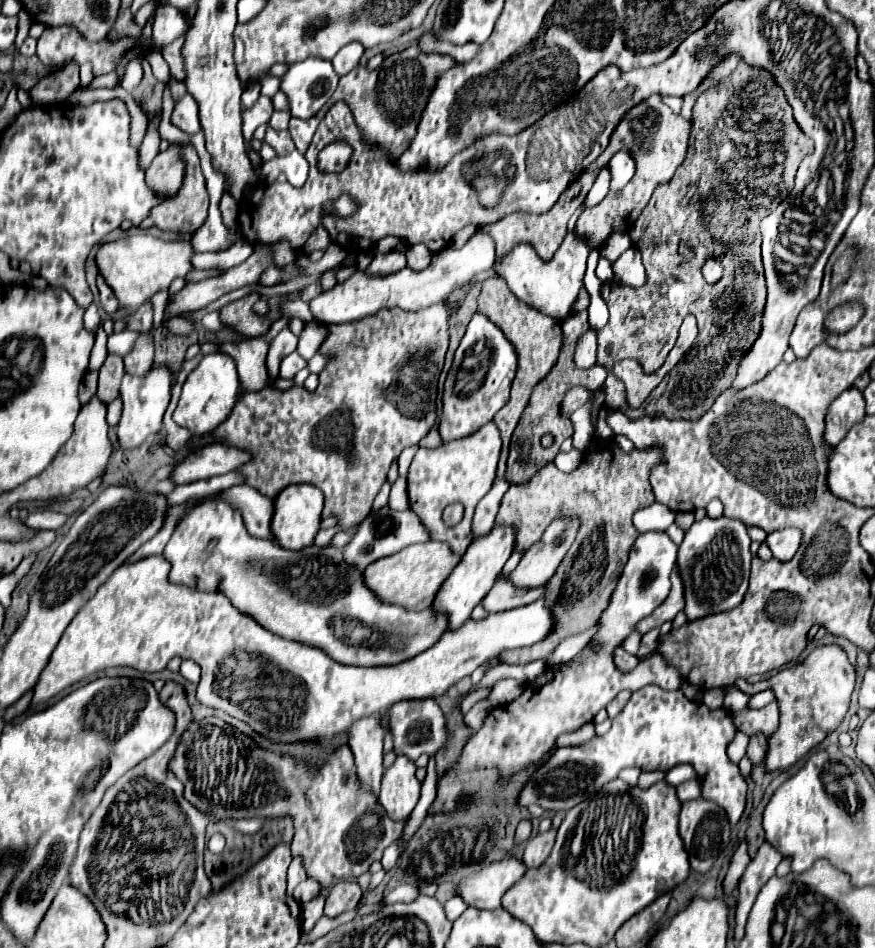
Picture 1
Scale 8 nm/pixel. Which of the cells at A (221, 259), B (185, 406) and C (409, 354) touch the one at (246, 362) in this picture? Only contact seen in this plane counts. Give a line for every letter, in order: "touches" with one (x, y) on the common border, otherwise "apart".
A: apart
B: touches (236, 369)
C: touches (255, 390)

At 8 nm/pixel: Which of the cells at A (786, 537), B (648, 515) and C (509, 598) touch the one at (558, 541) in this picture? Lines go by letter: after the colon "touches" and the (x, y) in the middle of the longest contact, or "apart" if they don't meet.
A: apart
B: apart
C: touches (522, 589)

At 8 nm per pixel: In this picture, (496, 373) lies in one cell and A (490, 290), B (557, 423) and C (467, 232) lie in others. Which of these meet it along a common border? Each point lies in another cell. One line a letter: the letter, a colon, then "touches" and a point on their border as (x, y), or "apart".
A: touches (513, 349)
B: apart
C: apart

